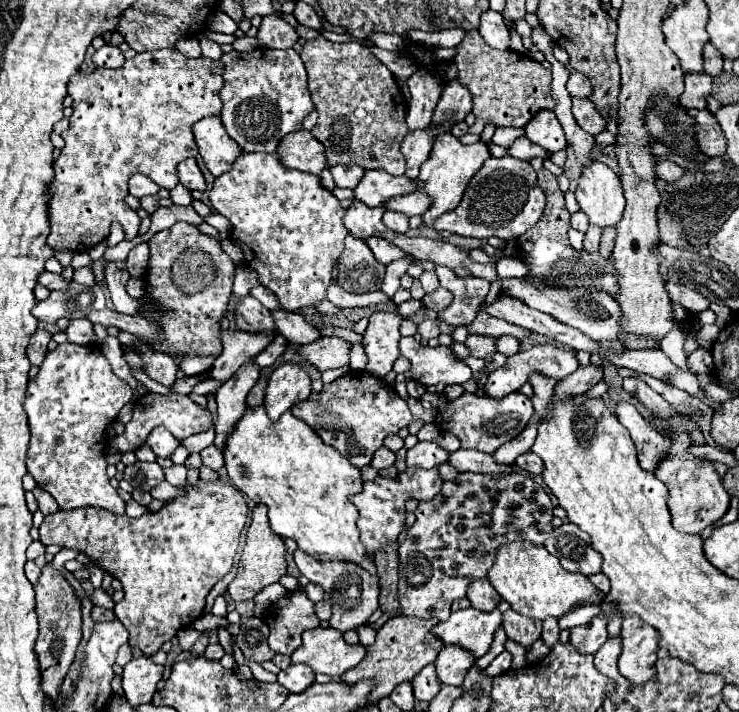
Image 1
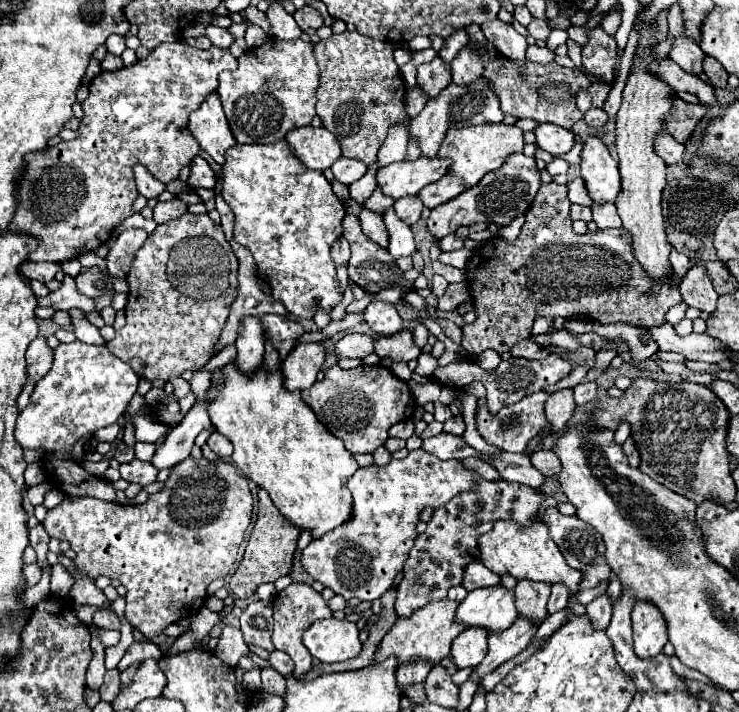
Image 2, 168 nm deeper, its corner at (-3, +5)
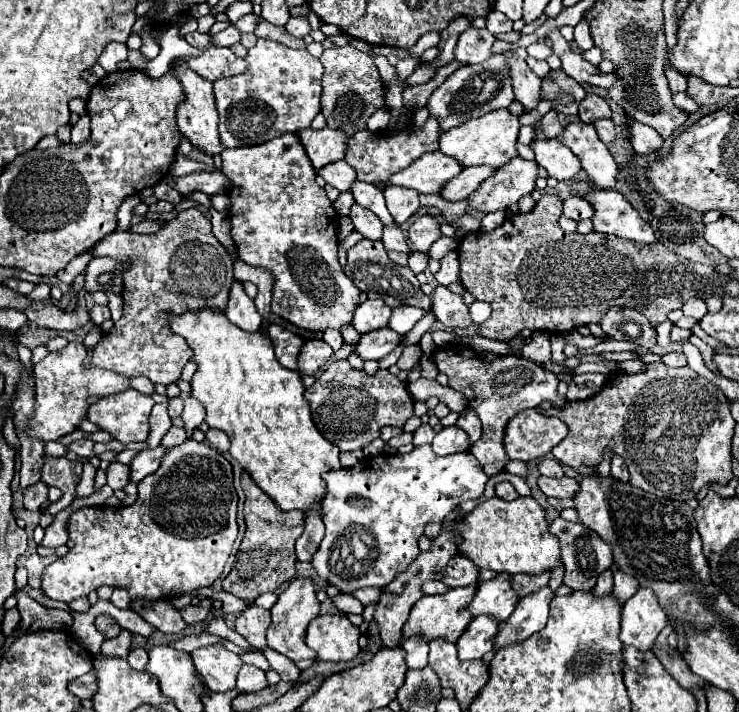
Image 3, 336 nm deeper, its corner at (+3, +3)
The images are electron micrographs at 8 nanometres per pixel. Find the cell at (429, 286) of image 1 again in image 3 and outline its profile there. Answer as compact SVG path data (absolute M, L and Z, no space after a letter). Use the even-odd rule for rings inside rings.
M438 285L432 293L432 311L436 313L436 319L448 329L466 329L472 323L468 305L464 305L462 297L454 295L444 285Z

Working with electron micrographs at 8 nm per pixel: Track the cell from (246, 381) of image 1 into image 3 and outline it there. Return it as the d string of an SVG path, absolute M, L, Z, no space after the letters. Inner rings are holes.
M236 281L232 285L230 301L228 301L224 315L228 317L228 321L232 321L234 325L238 325L242 331L248 331L248 333L258 331L260 323L262 323L262 317L258 315L254 301L244 293L240 281Z

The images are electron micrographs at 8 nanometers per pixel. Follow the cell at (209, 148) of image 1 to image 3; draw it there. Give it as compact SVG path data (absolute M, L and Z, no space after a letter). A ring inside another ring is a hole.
M180 63L176 67L176 75L178 81L184 85L186 91L186 101L178 105L176 109L176 121L178 121L178 129L180 133L192 143L192 147L200 149L202 153L214 157L222 153L222 143L218 137L218 113L216 113L216 101L214 101L214 91L212 91L212 83L196 73L192 73L188 67L184 67L184 63Z

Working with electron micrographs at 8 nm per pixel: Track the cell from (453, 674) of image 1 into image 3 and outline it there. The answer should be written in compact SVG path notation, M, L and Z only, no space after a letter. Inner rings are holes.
M474 617L472 623L456 641L458 659L460 661L482 659L484 653L494 649L492 639L496 635L496 629L498 629L498 621L492 621L492 617Z

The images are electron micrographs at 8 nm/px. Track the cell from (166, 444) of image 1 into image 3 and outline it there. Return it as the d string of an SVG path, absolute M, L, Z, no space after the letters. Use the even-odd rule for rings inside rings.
M128 389L126 393L116 393L116 397L106 397L92 405L88 419L122 443L146 441L152 407L154 399L150 395Z

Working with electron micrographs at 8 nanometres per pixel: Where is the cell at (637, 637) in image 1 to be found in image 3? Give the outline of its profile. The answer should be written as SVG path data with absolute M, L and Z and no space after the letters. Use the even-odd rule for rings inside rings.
M638 589L622 607L620 641L638 651L650 651L668 619L652 589Z

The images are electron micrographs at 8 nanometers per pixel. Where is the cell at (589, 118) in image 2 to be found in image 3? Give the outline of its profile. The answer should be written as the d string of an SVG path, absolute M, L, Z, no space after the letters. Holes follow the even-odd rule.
M596 119L592 125L594 125L598 137L600 137L604 143L610 143L610 141L616 137L616 129L614 129L614 123L612 123L610 119Z

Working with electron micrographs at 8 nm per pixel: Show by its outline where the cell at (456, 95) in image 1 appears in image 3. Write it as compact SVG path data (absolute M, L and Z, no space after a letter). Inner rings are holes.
M466 29L456 45L456 61L460 61L462 65L474 65L474 63L484 63L486 59L490 59L492 53L492 45L494 45L496 37L488 31L488 29Z

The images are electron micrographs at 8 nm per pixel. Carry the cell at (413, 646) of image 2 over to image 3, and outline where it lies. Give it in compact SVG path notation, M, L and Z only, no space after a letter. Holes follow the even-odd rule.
M476 585L464 587L464 589L450 589L444 595L424 595L410 611L410 617L404 625L404 633L402 633L402 641L420 635L426 643L430 643L432 639L444 639L444 641L458 641L458 637L464 633L464 629L468 627L468 623L472 621L472 617L468 617L468 613L464 613L464 605L468 603L468 599L472 599L472 593L476 591Z

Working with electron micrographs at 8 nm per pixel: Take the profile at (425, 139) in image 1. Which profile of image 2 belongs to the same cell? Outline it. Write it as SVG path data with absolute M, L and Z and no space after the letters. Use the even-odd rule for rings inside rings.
M480 77L470 85L450 83L446 89L440 91L438 97L430 99L426 103L426 107L422 109L422 113L410 121L410 137L418 139L422 155L436 157L436 153L446 137L446 131L452 125L470 127L470 125L482 125L482 123L498 123L502 119L504 119L504 113L500 109L498 95L494 95L494 89L490 87L490 83L486 83L486 77Z

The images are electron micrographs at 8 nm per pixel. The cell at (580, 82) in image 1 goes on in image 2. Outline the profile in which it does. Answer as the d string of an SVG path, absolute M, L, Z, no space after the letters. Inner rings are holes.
M592 83L590 89L582 89L576 97L576 103L578 103L578 109L582 113L586 113L588 109L592 107L604 107L604 101L610 93L610 85L606 83Z

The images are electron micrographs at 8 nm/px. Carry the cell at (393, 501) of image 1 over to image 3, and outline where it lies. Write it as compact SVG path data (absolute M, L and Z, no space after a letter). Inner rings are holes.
M430 445L414 447L412 453L406 455L378 455L372 459L362 459L358 465L330 471L324 475L328 485L328 493L322 501L324 509L324 525L326 537L322 539L318 551L312 555L312 567L330 585L334 585L340 593L354 593L362 587L386 587L394 581L394 577L414 561L418 555L418 537L424 531L428 521L444 521L444 517L460 503L468 499L478 499L484 493L484 485L488 481L486 473L480 469L480 463L470 453L456 453L452 457L438 457ZM352 549L370 549L364 559L358 559Z

